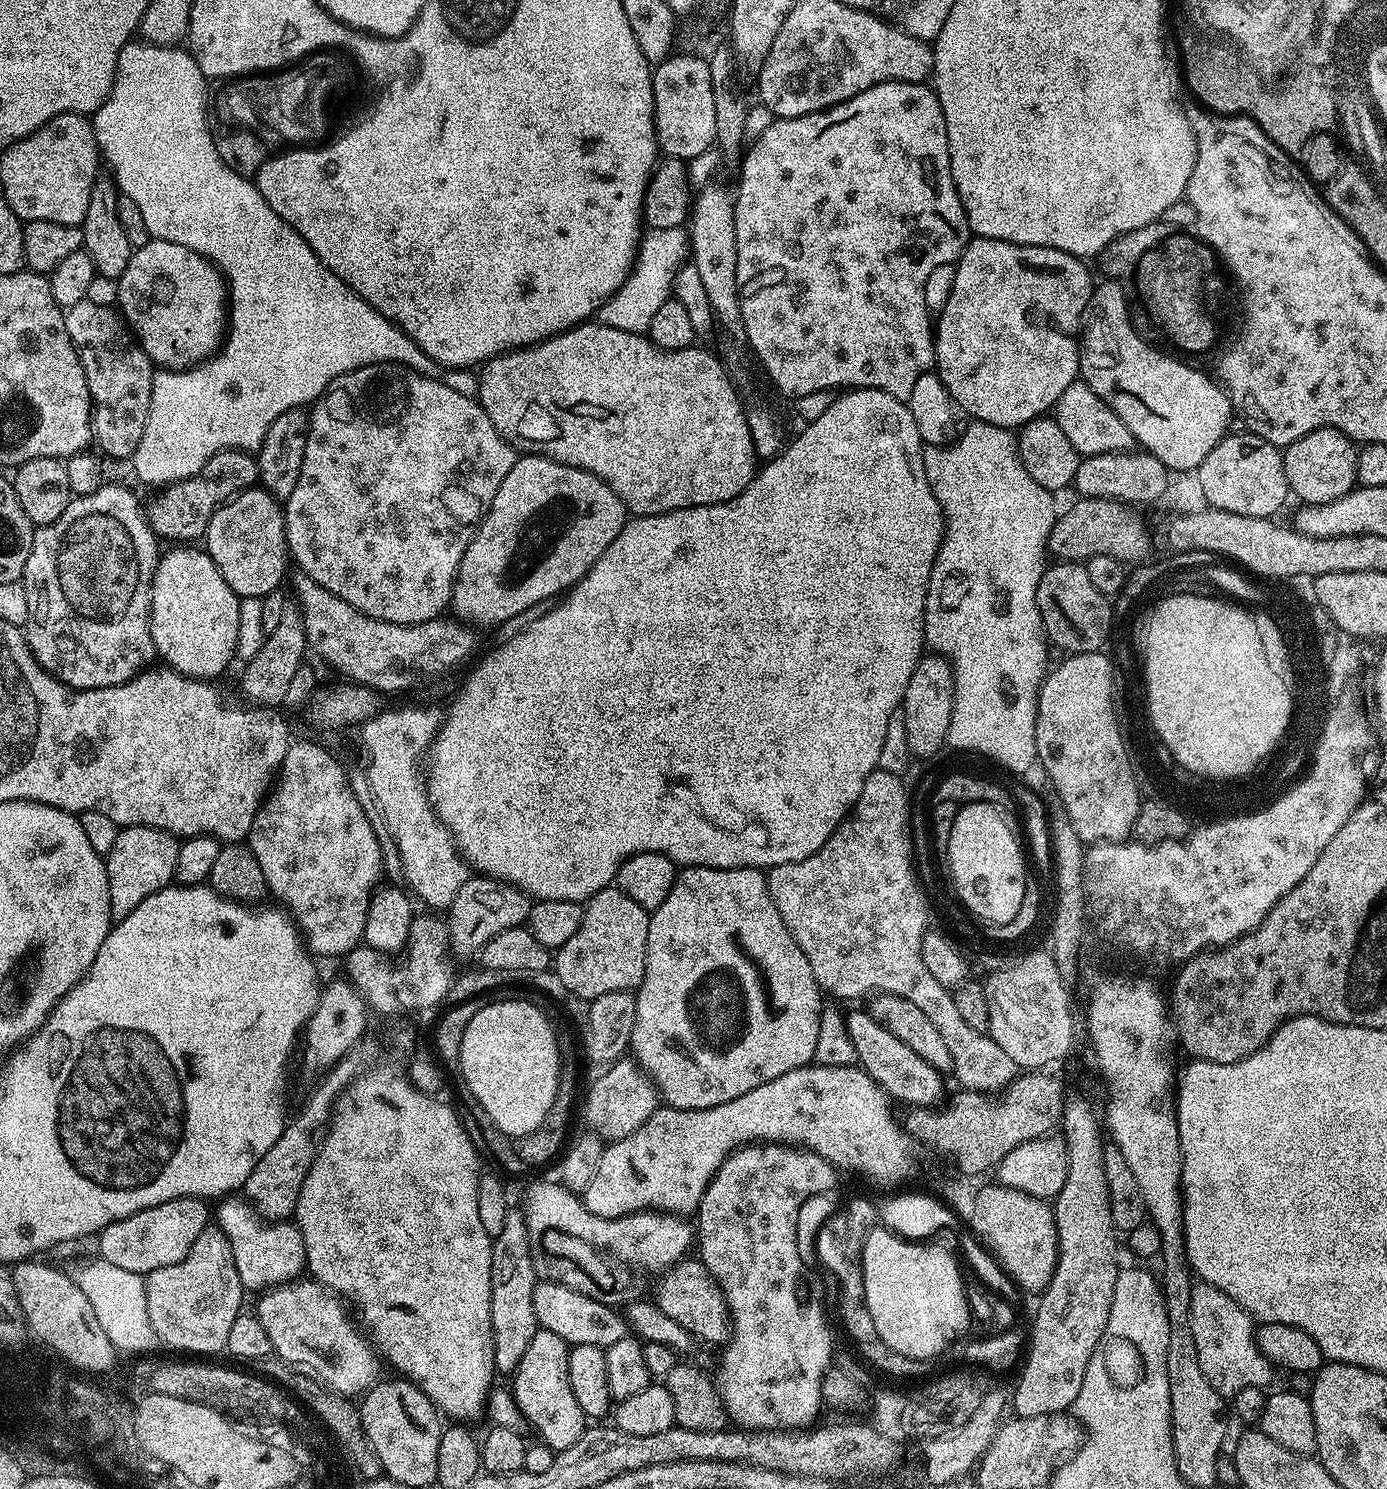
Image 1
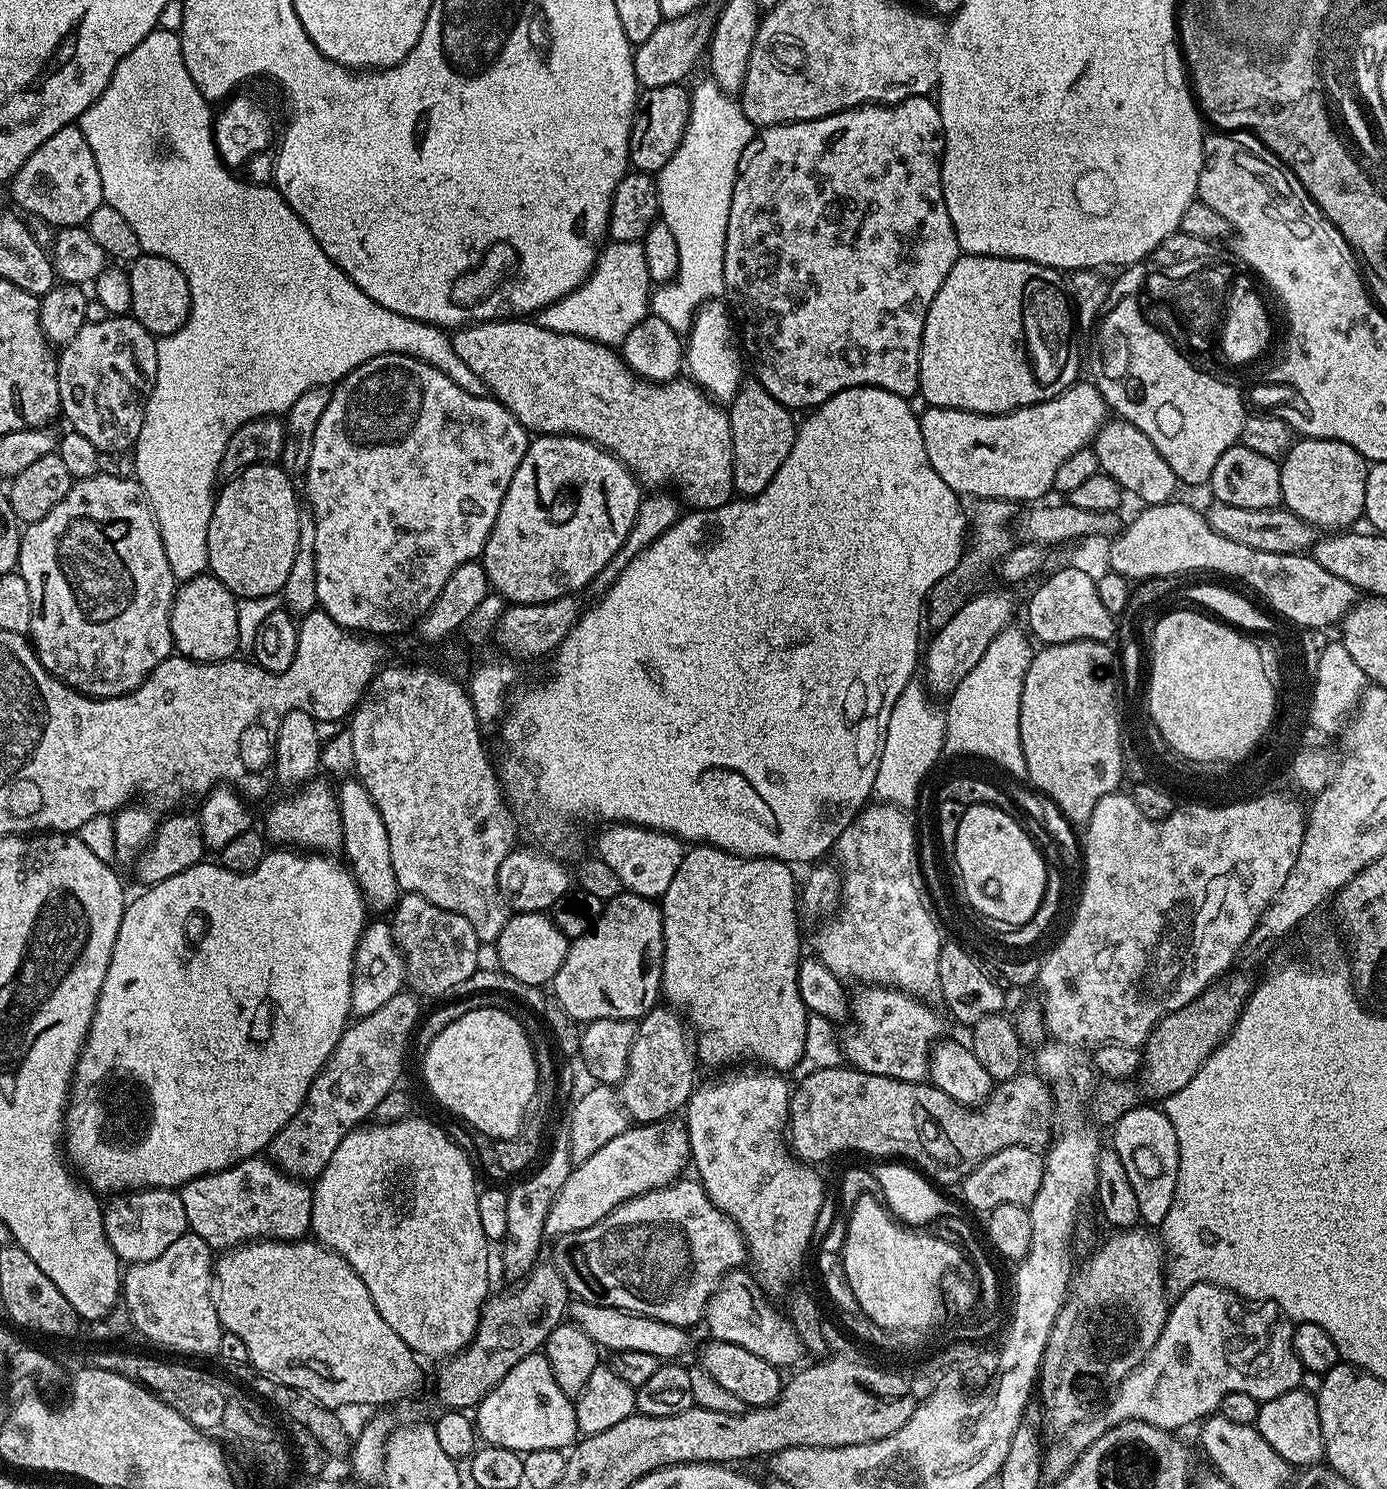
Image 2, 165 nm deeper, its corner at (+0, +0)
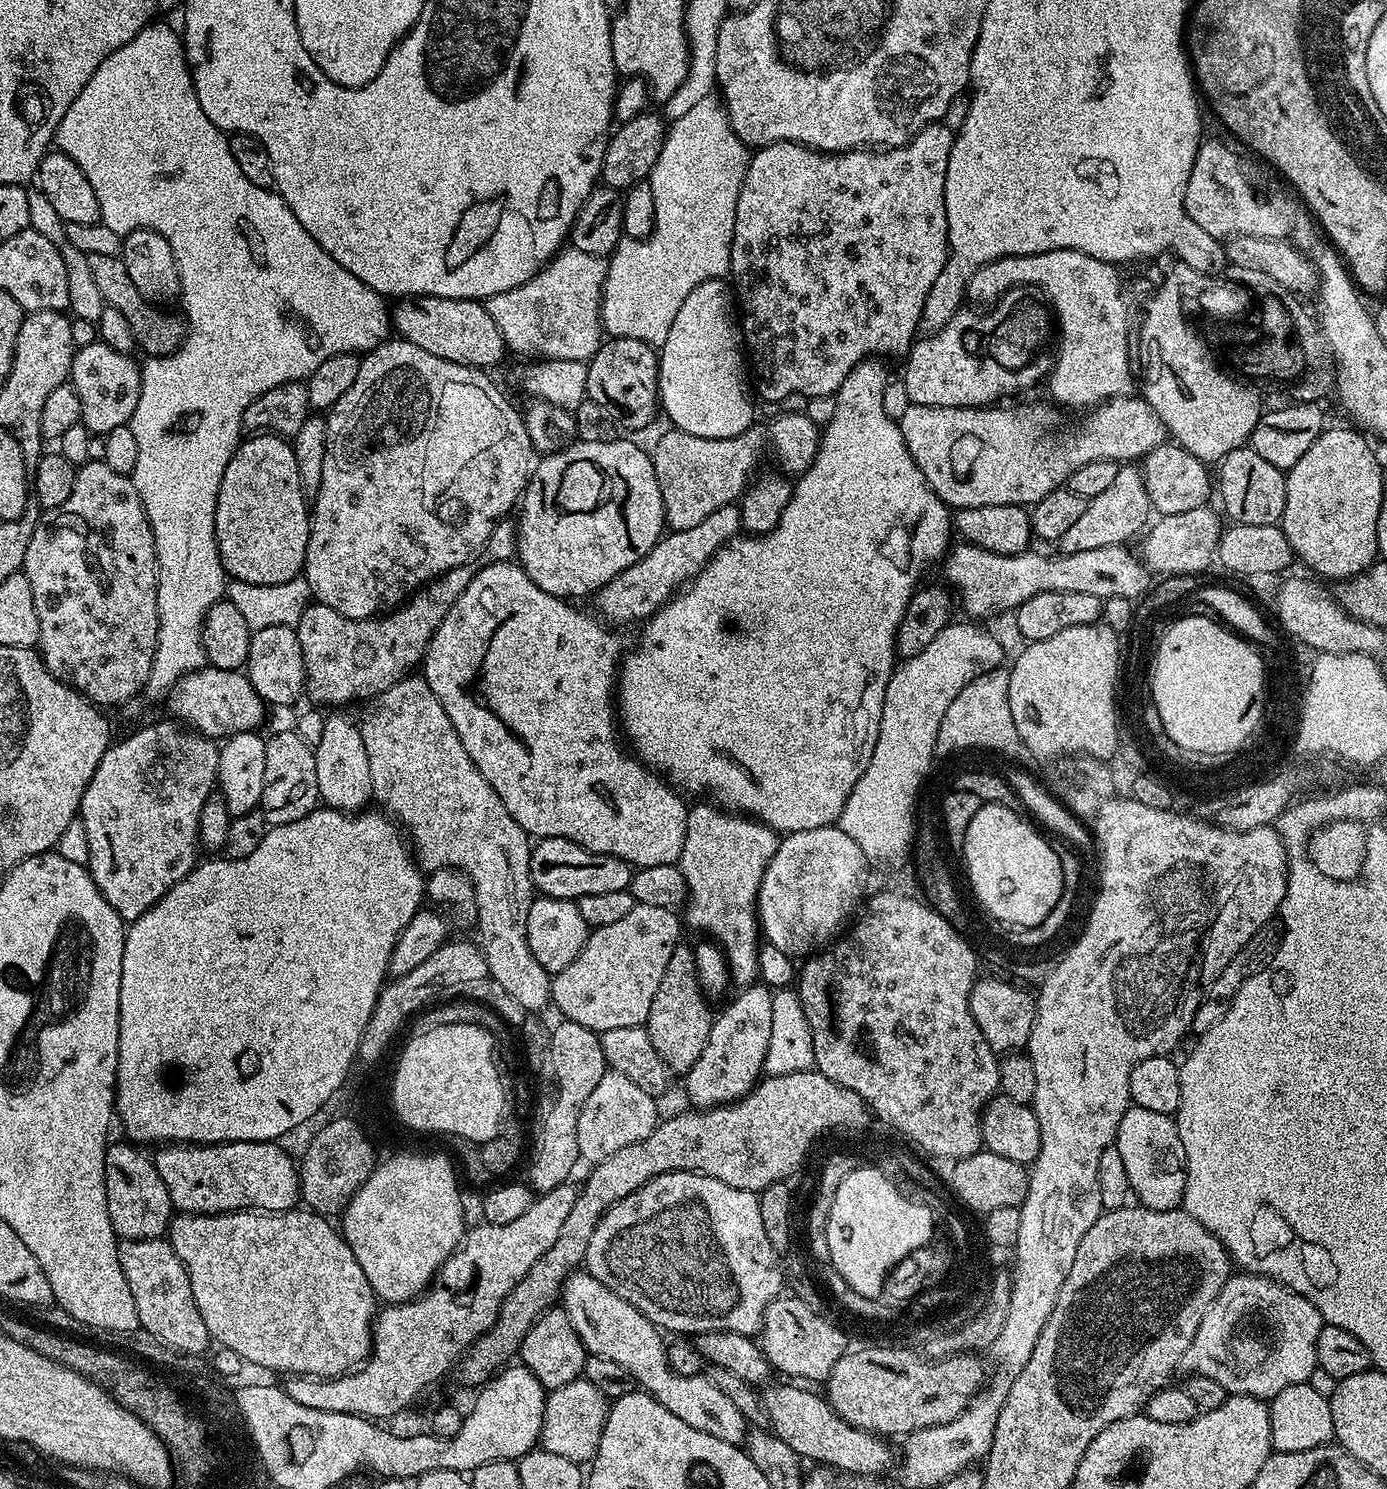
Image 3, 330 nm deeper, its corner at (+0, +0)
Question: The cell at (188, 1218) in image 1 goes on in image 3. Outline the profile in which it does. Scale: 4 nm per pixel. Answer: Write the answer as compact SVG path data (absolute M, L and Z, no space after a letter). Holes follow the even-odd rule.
M109 1143L106 1150L106 1206L120 1240L154 1240L167 1233L174 1209L166 1182L158 1174L153 1157L143 1156L135 1143ZM140 1151L140 1152L139 1152Z

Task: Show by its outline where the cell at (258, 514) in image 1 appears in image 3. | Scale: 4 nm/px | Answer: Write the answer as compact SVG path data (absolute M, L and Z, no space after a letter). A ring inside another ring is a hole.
M252 434L241 439L236 446L236 453L230 458L226 466L226 474L222 474L222 486L216 495L216 545L220 551L220 561L225 573L232 580L241 580L251 584L277 584L278 582L290 582L295 576L301 575L306 558L306 546L308 545L308 533L310 531L310 504L302 490L302 478L298 474L298 461L294 459L294 450L291 443L283 436L271 434Z

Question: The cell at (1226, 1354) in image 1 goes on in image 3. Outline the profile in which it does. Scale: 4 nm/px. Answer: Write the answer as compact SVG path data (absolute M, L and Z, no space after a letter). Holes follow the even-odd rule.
M1233 1274L1222 1286L1218 1298L1210 1302L1206 1314L1202 1314L1202 1322L1194 1334L1194 1342L1190 1342L1186 1350L1182 1364L1185 1369L1189 1368L1189 1373L1222 1382L1229 1394L1257 1396L1259 1400L1268 1402L1286 1390L1286 1386L1308 1383L1310 1374L1314 1374L1318 1366L1316 1347L1321 1327L1320 1311L1302 1294L1293 1292L1268 1276Z

